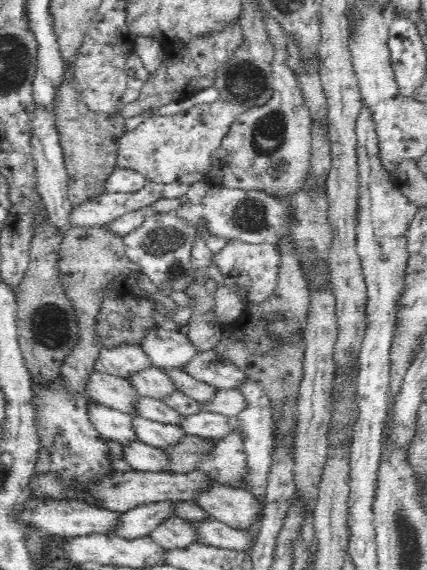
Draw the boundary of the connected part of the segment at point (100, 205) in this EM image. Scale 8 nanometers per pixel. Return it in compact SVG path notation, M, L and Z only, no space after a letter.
M149 182L140 191L101 193L80 205L72 205L70 221L73 226L106 225L132 210L149 207L161 198L183 198L190 185Z

